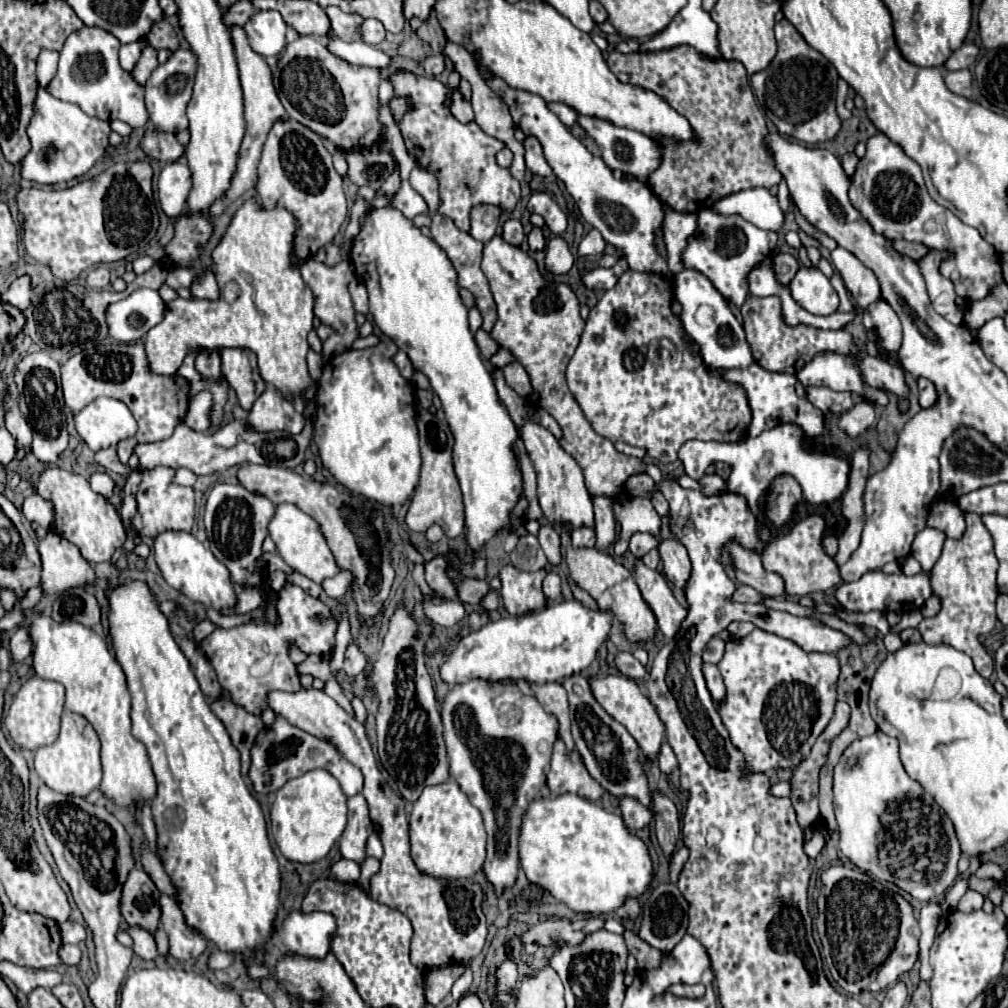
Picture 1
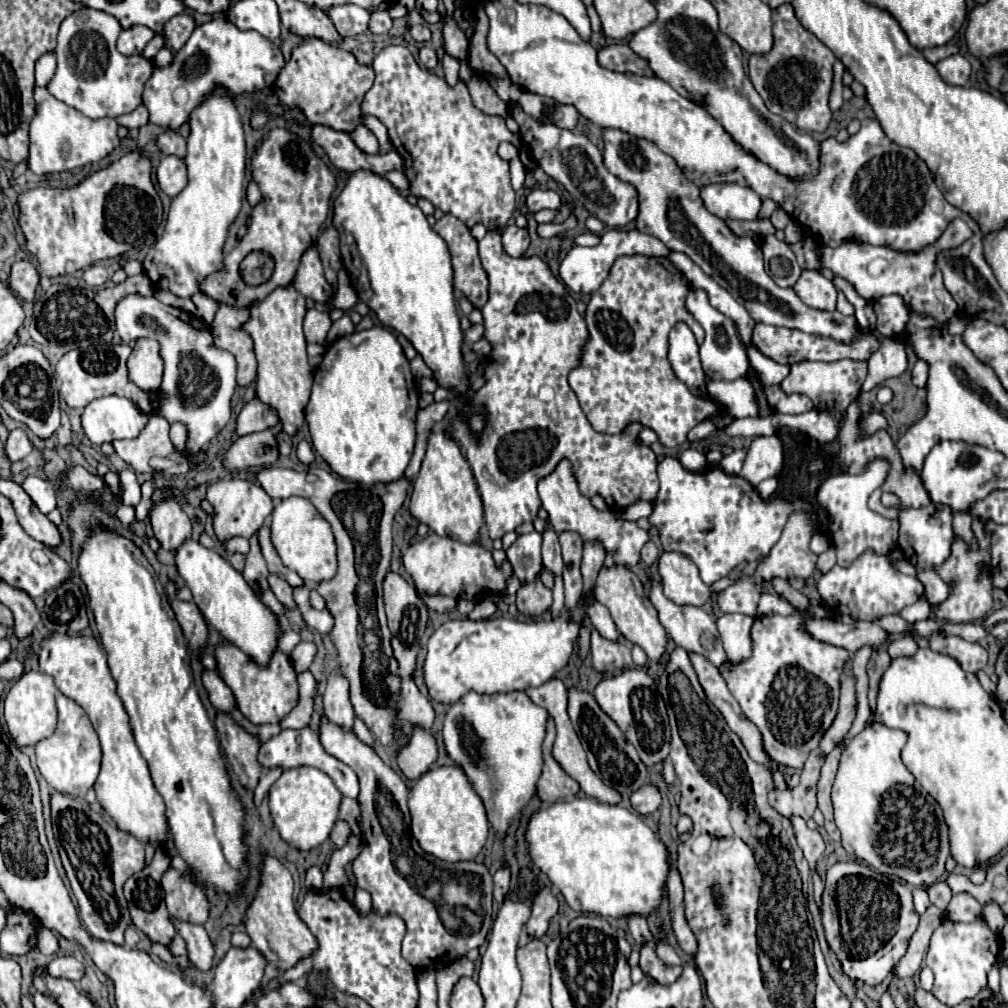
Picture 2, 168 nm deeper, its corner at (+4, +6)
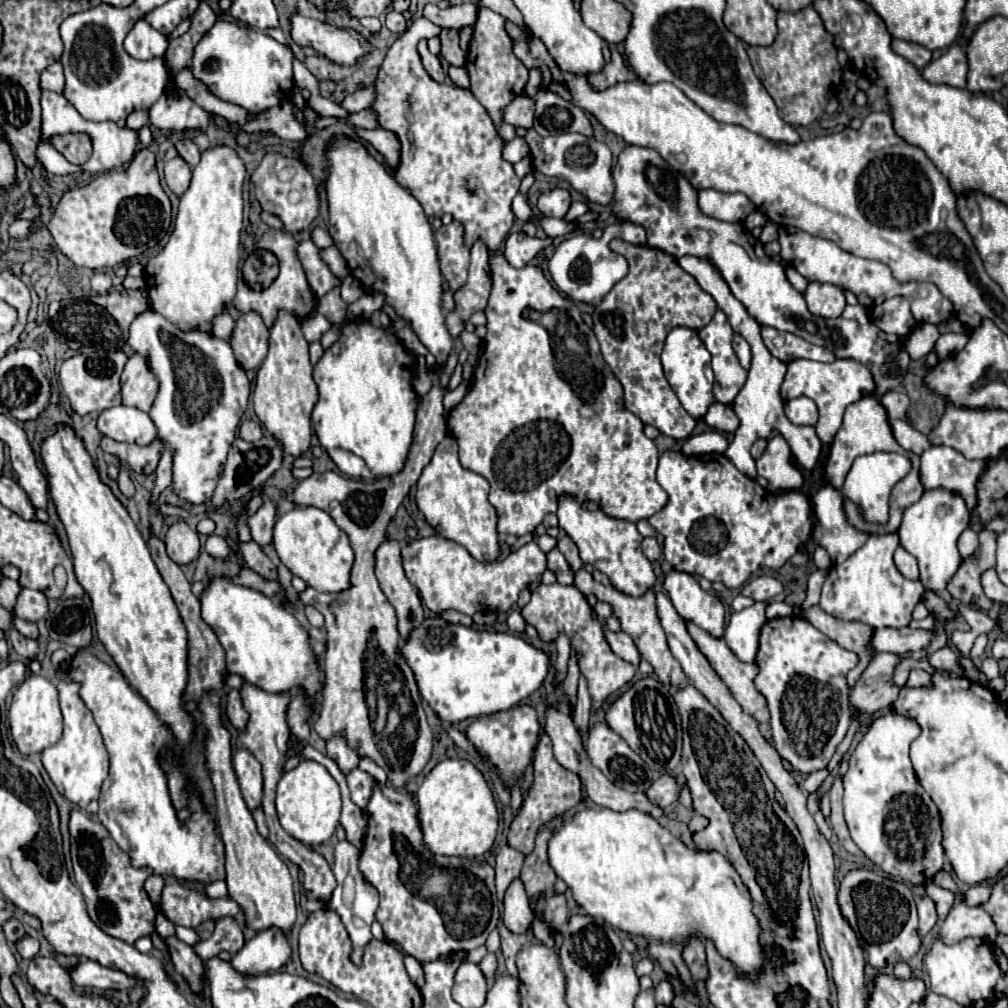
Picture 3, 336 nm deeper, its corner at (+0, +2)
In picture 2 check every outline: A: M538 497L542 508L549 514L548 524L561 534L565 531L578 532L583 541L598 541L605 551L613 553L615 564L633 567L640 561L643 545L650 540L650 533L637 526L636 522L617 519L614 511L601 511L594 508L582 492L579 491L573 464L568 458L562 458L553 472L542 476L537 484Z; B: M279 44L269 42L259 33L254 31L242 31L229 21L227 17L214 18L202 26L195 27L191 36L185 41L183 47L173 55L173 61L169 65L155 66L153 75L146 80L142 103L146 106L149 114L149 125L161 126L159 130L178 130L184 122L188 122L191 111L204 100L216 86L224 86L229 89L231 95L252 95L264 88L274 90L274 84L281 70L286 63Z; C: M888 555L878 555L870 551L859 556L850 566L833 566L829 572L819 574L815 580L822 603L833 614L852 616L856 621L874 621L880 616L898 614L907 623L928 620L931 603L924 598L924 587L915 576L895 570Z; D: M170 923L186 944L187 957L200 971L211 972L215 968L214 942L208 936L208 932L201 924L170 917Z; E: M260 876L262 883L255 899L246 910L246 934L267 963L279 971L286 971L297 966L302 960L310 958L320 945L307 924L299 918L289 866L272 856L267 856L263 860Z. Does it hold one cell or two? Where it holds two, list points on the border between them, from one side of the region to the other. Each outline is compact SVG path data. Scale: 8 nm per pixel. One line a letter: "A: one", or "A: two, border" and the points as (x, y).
A: one
B: one
C: two, border (923, 597), (920, 597), (913, 603), (909, 603), (898, 615)
D: one
E: one

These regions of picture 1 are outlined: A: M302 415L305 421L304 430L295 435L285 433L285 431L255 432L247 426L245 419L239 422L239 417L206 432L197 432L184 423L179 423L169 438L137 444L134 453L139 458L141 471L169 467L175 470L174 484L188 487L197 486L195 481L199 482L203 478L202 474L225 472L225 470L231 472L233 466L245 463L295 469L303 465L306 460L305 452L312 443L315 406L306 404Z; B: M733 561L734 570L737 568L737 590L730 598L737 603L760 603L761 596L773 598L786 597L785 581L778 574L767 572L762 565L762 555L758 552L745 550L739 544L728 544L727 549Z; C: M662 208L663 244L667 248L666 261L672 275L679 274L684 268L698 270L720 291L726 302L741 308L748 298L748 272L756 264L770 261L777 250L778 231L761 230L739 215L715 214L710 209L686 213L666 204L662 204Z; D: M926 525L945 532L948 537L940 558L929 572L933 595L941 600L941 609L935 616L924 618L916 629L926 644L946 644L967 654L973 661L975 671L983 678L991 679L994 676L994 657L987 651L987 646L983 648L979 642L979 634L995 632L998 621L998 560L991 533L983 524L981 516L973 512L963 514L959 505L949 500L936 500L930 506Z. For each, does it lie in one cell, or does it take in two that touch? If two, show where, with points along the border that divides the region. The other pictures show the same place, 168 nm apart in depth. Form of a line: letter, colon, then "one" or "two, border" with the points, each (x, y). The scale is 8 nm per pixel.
A: two, border (175, 471), (179, 467), (186, 467), (199, 479)
B: two, border (738, 584), (750, 585), (761, 595)
C: two, border (698, 213), (697, 231), (687, 241), (681, 255), (684, 267)
D: two, border (963, 514), (965, 528), (962, 536), (960, 538), (947, 537)

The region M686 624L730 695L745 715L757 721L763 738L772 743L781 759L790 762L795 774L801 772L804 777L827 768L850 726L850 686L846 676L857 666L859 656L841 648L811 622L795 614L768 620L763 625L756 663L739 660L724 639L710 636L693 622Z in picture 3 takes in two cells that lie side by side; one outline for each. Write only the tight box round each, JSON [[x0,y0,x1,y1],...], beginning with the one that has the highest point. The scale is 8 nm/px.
[[755,614,859,777],[686,621,772,743]]

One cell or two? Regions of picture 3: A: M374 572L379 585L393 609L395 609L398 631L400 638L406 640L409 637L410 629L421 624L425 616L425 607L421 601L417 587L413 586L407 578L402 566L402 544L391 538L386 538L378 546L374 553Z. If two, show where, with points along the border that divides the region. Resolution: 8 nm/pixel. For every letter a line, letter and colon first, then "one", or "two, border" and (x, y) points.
A: one

